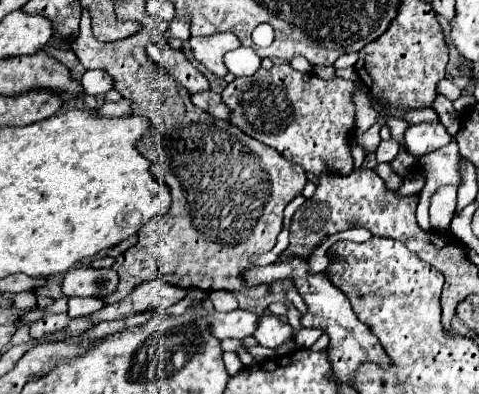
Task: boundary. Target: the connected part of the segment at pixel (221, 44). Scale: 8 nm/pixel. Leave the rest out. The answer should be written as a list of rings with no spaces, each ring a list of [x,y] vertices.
[[[222,32],[222,34],[202,36],[202,38],[190,38],[190,46],[194,58],[200,64],[204,64],[212,74],[222,78],[228,74],[228,68],[224,64],[224,54],[240,48],[240,40],[230,32]]]

